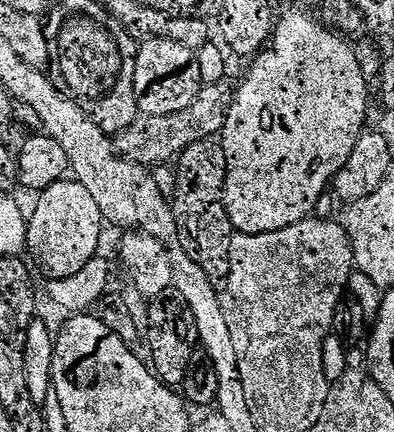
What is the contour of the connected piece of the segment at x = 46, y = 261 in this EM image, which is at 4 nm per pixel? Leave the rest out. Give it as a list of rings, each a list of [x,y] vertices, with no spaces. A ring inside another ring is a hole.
[[[74,178],[56,180],[40,192],[43,193],[27,221],[27,252],[48,272],[51,280],[78,276],[100,251],[99,239],[103,236],[105,221],[97,201]]]

